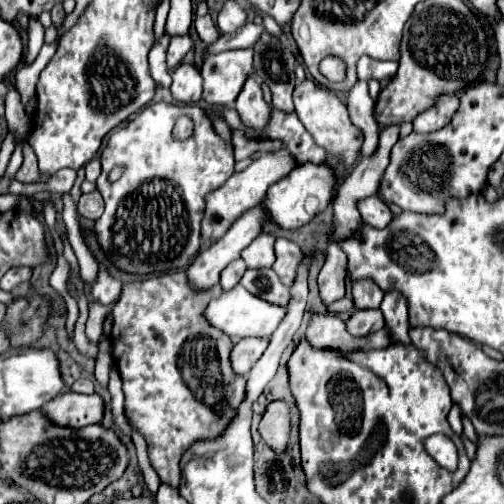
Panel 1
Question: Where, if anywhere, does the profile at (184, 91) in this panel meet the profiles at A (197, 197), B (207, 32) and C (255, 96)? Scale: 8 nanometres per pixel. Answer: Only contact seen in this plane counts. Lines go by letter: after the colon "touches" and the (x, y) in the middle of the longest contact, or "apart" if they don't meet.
A: touches (184, 104)
B: apart
C: apart

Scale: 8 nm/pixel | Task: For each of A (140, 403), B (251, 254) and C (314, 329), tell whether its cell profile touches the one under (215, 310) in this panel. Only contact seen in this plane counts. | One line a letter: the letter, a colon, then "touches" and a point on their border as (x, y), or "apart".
A: touches (211, 323)
B: apart
C: apart

